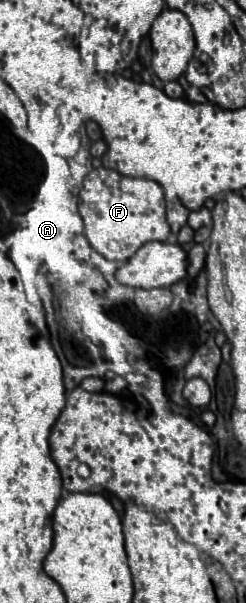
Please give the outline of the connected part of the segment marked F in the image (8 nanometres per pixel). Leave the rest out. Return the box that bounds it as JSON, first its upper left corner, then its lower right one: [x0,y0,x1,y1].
[80,167,170,261]

